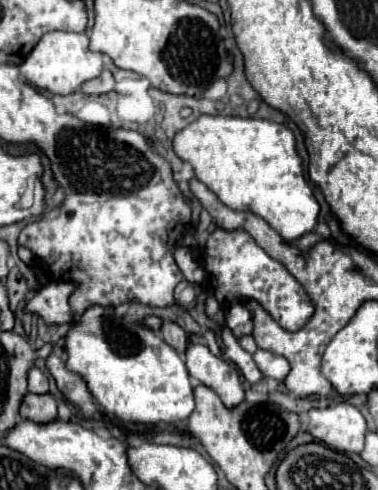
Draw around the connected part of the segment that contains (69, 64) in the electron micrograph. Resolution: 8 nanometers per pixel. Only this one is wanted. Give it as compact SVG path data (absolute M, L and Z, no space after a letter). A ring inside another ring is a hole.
M48 32L40 38L28 58L20 64L20 74L36 88L48 90L52 94L72 94L86 80L96 78L104 68L104 56L100 52L92 52L88 48L88 36L74 32Z

